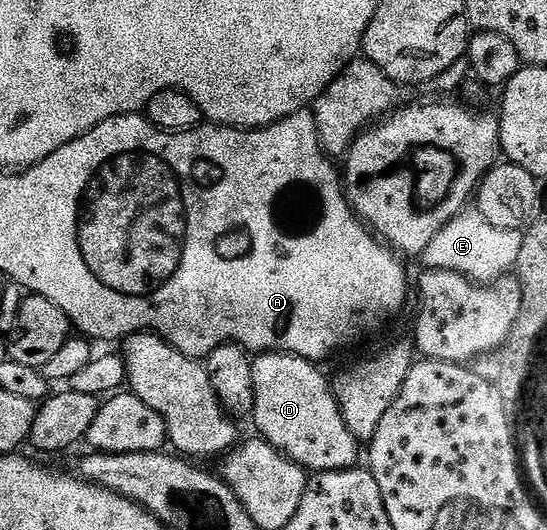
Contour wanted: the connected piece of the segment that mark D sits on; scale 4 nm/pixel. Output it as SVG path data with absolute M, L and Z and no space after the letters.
M260 352L252 358L254 372L254 408L251 421L256 421L255 433L269 442L275 450L285 454L291 462L296 462L309 472L321 470L350 470L357 465L356 437L346 428L346 420L342 420L340 405L336 403L333 383L328 382L321 367L315 362L308 362L293 354L283 352Z

